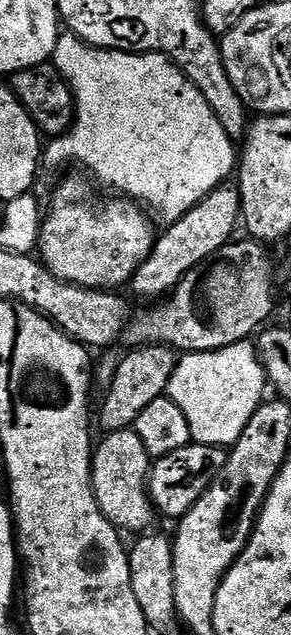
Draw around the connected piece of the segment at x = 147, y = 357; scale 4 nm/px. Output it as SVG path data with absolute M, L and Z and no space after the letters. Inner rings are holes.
M148 345L128 350L120 358L117 365L117 373L113 375L113 381L105 388L107 395L103 399L103 405L97 409L97 423L104 428L104 432L125 431L134 428L137 417L149 404L164 398L169 381L173 377L173 369L177 362L177 355L172 348L166 345Z

